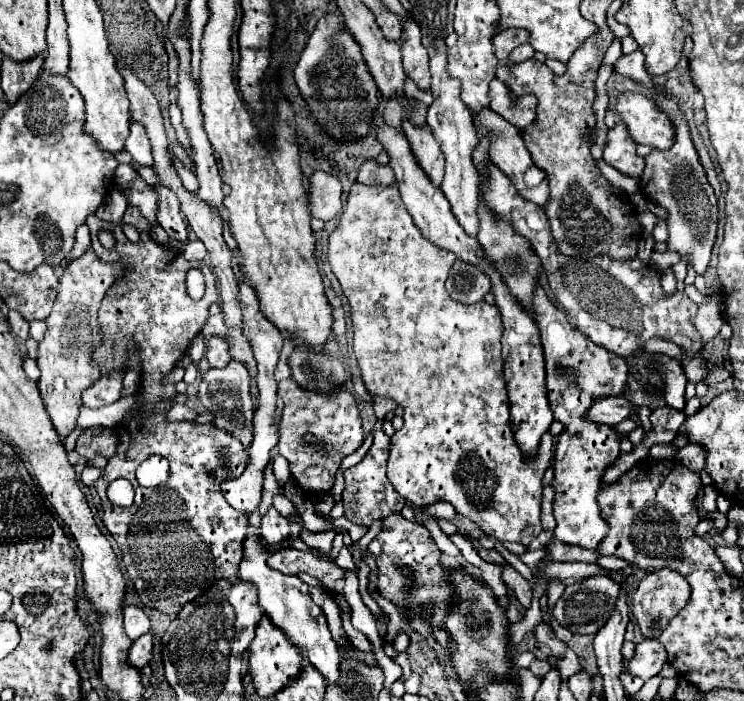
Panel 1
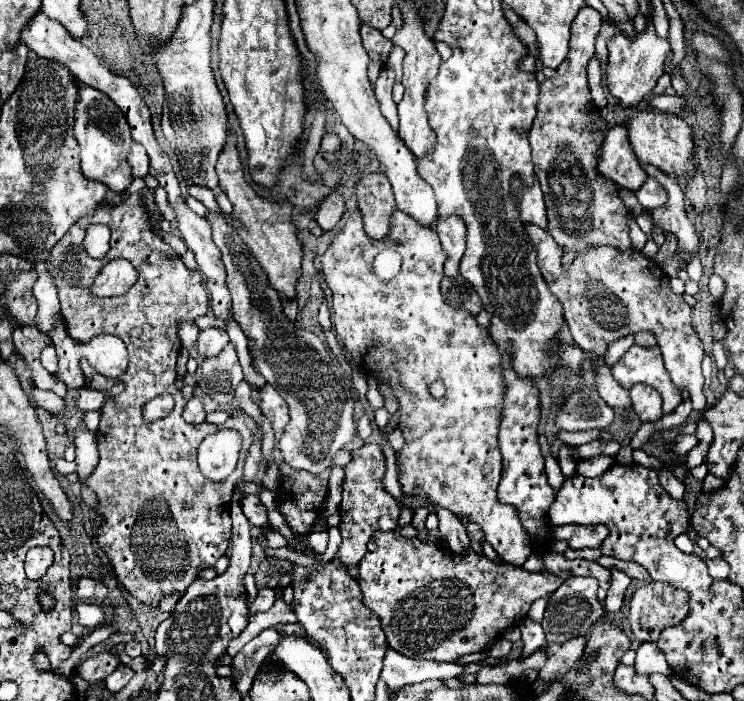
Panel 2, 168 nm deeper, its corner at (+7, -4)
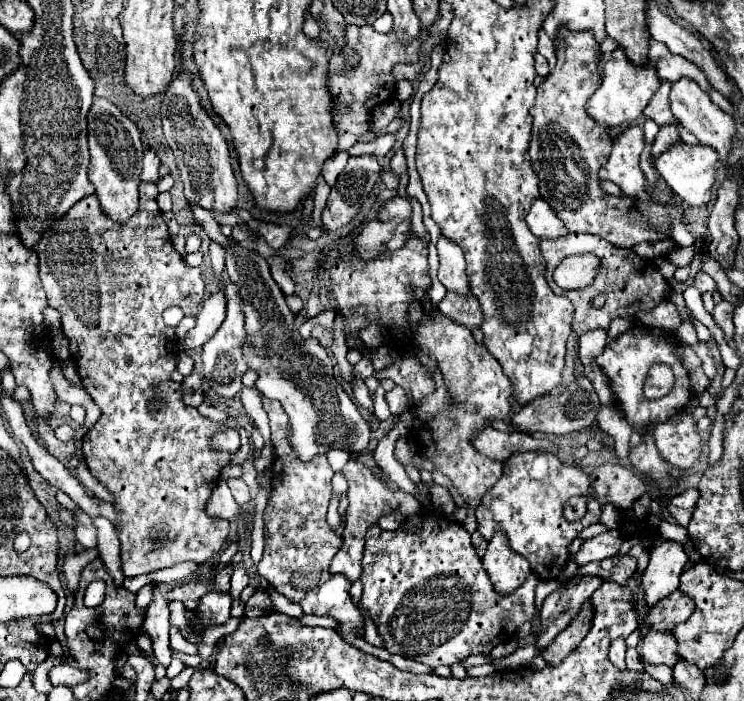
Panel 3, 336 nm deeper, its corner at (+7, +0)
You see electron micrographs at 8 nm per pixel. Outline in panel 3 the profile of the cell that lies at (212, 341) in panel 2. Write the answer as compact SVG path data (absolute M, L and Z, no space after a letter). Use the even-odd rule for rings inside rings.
M221 291L213 293L201 307L201 311L195 315L195 327L185 335L185 349L201 347L215 335L219 329L219 323L223 323L225 315L225 295Z

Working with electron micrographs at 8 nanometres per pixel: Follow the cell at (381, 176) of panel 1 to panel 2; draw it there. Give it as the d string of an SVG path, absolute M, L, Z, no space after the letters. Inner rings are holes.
M371 173L355 185L357 205L363 211L363 223L371 239L385 239L389 233L389 215L395 211L395 199L383 173Z

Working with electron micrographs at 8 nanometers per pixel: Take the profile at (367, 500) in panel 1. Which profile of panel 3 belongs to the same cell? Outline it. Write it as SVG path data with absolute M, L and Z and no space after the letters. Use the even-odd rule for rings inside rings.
M349 459L347 465L343 467L343 475L349 483L349 507L347 507L347 523L345 523L345 531L343 531L343 545L337 551L337 555L331 561L329 573L331 575L345 575L351 583L357 581L361 577L361 555L363 555L363 545L365 545L365 531L367 527L371 527L371 523L377 523L379 515L383 513L391 513L391 511L401 511L403 515L413 515L415 511L421 509L421 505L417 503L417 499L409 493L403 493L399 489L391 489L387 487L385 481L381 481L379 477L375 477L361 461L353 461Z

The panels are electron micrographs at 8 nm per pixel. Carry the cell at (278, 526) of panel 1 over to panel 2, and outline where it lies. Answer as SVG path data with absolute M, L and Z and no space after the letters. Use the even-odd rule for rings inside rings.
M245 495L243 497L243 513L259 529L263 529L267 525L267 509L263 507L263 503L257 495Z

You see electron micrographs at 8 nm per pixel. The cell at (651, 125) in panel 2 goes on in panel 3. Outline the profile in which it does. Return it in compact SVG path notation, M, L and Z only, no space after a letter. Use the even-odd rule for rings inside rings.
M675 145L671 151L663 153L657 161L655 167L659 171L659 175L665 179L665 183L669 185L669 189L679 195L689 207L703 207L711 201L711 187L717 181L717 153L711 151L709 147L697 145Z

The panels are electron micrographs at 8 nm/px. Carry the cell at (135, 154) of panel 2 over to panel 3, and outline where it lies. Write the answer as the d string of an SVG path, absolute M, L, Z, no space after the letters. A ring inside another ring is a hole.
M145 151L145 155L143 155L143 175L141 175L141 179L149 181L149 183L157 183L161 179L159 157L153 151Z

